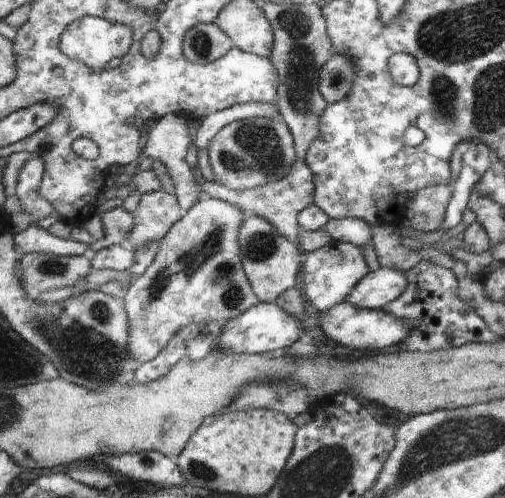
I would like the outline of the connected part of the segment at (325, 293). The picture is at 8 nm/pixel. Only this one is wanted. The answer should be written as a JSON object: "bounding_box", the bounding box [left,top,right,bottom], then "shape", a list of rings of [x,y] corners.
{"bounding_box":[303,241,370,312],"shape":[[[333,241],[309,252],[303,258],[303,295],[320,312],[345,302],[353,287],[370,272],[363,251],[347,242]]]}

